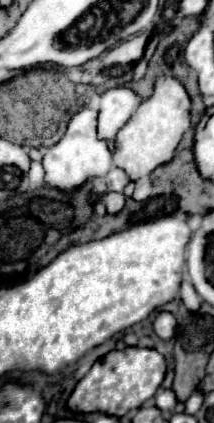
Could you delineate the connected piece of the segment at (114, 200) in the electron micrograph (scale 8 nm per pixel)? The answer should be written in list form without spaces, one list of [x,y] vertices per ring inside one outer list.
[[[107,192],[105,198],[103,198],[103,202],[105,202],[109,214],[117,214],[117,212],[121,212],[123,206],[125,206],[125,200],[127,200],[127,198],[125,198],[123,194],[119,194],[119,192]]]

